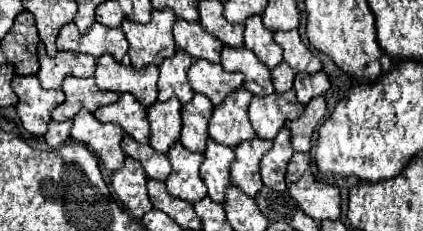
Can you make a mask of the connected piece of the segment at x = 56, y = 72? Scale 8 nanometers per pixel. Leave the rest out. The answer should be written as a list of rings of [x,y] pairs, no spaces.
[[[37,46],[39,56],[39,72],[37,78],[41,80],[43,88],[61,88],[61,82],[65,76],[93,76],[95,72],[95,58],[87,54],[73,54],[59,50],[57,56],[47,56],[45,46]]]

